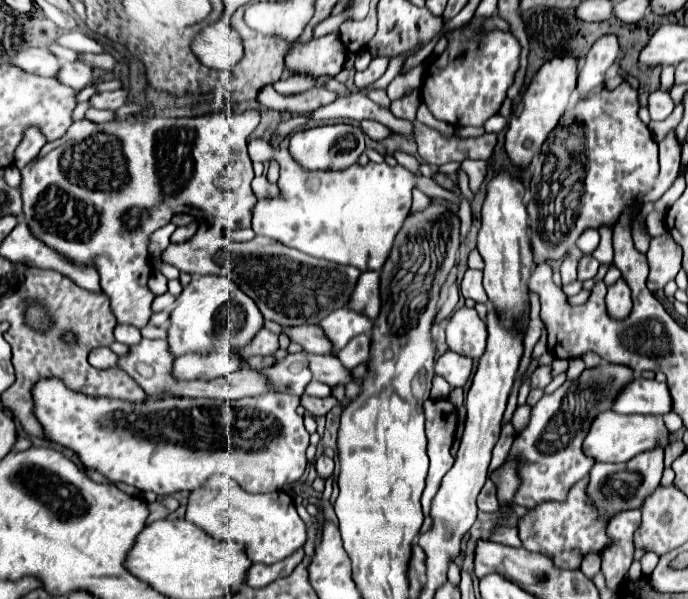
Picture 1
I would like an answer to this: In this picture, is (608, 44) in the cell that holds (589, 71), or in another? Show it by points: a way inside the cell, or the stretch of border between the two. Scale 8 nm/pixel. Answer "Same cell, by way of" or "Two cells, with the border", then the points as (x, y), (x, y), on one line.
Same cell, by way of (599, 59)

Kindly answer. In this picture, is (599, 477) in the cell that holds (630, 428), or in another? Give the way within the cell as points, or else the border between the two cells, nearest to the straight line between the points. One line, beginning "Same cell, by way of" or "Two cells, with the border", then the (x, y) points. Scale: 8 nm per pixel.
Two cells, with the border (595, 463), (624, 463), (634, 458), (634, 456), (640, 455), (642, 452), (652, 451), (657, 446), (665, 447)

